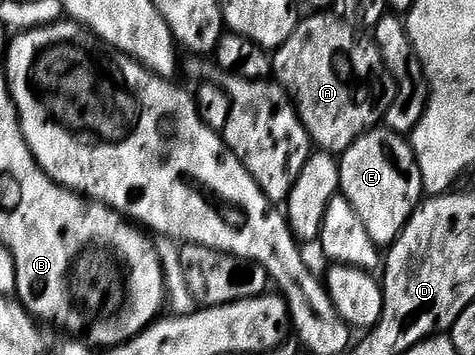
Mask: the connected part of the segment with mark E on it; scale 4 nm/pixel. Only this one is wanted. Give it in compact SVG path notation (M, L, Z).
M375 129L361 135L338 159L340 194L352 201L352 209L364 221L364 229L380 249L395 243L412 213L424 198L420 165L409 138L389 129Z

